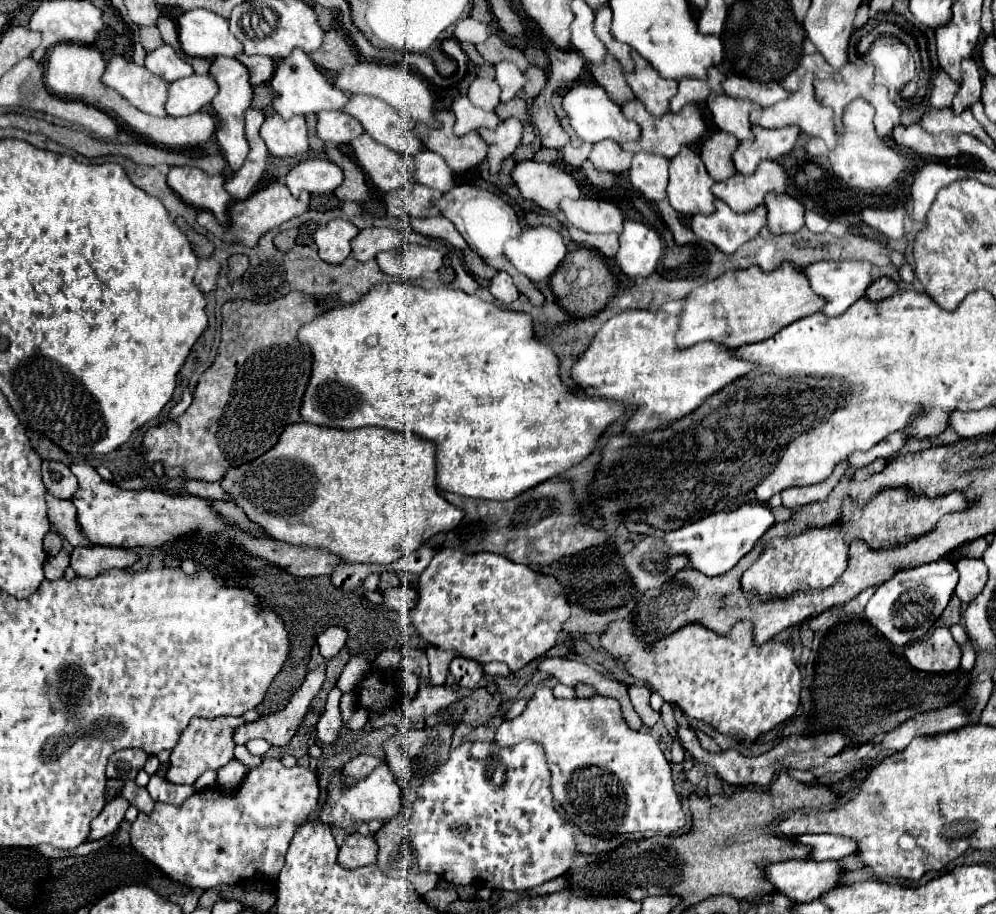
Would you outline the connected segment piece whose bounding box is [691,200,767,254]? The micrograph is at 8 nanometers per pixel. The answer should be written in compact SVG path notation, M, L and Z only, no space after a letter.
M715 200L715 212L711 216L693 216L691 228L695 236L711 242L725 254L733 254L741 244L749 242L765 226L767 210L755 208L755 212L733 212L723 200Z

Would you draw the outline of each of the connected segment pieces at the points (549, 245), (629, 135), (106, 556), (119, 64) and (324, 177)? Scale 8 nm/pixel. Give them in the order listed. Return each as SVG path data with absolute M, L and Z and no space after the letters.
M549 226L527 228L505 244L507 260L535 284L551 278L565 254L567 246L561 234Z
M577 82L573 84L567 94L563 96L563 110L569 116L571 128L583 142L599 142L605 138L611 138L615 142L629 142L639 138L639 126L633 120L627 120L621 112L621 108L607 96L607 92L599 84L585 84Z
M115 546L75 548L71 552L71 568L75 568L79 576L97 576L109 568L129 568L135 562L139 562L139 556L133 550Z
M113 56L103 72L103 84L117 90L135 108L151 116L167 116L165 100L169 84L159 80L159 76L151 74L145 66L125 60L123 56Z
M307 158L289 170L285 180L293 196L299 196L301 190L309 194L327 194L343 182L343 172L337 164L329 160Z

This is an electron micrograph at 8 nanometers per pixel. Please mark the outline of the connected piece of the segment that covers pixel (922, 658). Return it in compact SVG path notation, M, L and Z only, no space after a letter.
M935 628L927 638L927 644L911 648L911 652L905 652L905 658L915 664L915 670L927 668L927 672L953 672L961 662L961 650L949 628Z

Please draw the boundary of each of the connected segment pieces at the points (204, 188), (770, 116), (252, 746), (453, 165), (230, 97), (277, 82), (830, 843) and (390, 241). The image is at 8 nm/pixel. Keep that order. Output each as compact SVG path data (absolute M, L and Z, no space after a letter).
M173 166L167 172L167 184L187 204L213 212L215 218L225 224L231 196L223 190L223 176L207 176L199 168Z
M805 74L801 80L799 90L791 92L787 100L781 100L779 104L773 104L769 108L755 108L751 112L751 122L759 124L763 128L781 128L781 126L799 126L807 136L819 136L827 142L829 148L835 146L837 134L835 134L835 124L833 124L833 110L823 106L817 98L815 98L815 88L813 88L813 74Z
M249 740L247 742L247 748L251 754L257 754L257 756L265 756L267 750L271 748L271 744L267 740Z
M437 110L435 118L439 120L439 128L429 130L427 138L423 138L425 148L441 154L451 170L465 172L469 168L475 168L485 160L487 144L477 132L469 132L467 136L455 136L453 124L455 116L449 110Z
M217 56L211 62L209 74L215 78L215 82L219 86L219 92L211 100L211 106L213 106L213 110L217 114L217 120L219 120L215 138L221 146L221 150L223 150L231 170L239 170L247 152L249 152L249 146L247 146L247 140L245 140L245 122L243 122L243 114L251 106L251 98L253 98L253 88L249 84L249 72L239 60L227 58L227 56Z
M295 48L291 56L279 60L275 68L275 76L269 80L269 86L273 90L273 108L285 120L291 116L305 116L311 112L317 114L321 110L341 110L347 102L347 94L337 90L333 84L329 84L327 78L317 70L317 66L301 48Z
M807 834L807 836L795 836L793 840L811 846L813 860L841 860L845 856L855 854L857 850L855 840L835 834Z
M365 228L353 240L353 256L361 262L375 258L383 250L397 250L403 246L403 236L391 228Z

